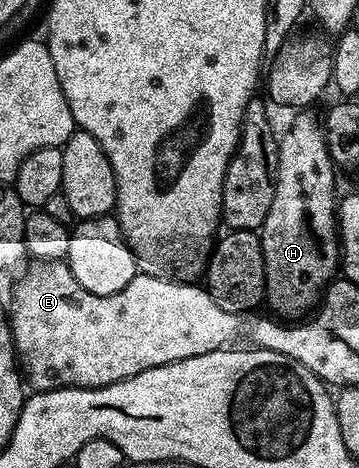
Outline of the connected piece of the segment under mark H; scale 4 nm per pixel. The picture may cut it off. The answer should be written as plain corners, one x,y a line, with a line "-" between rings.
311,110
300,111
296,116
299,117
288,126
287,133
279,136
273,206
269,206
269,214
265,217
261,229
265,258
265,286
267,287
265,304
266,307
271,307
276,312
272,313
279,318
303,315
306,317
316,307
317,294
322,293
327,285
336,279
341,268
337,235
337,195
335,196
337,165
331,159
327,134
320,117
318,120

